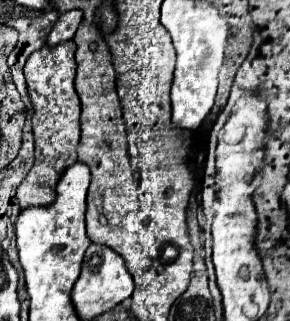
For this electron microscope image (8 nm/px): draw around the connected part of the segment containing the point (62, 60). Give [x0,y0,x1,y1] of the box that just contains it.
[16,40,80,208]

